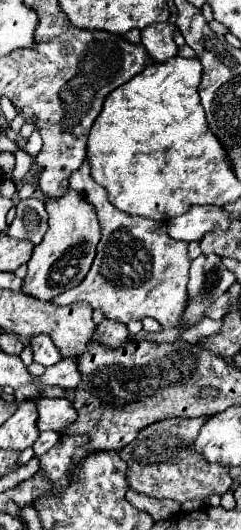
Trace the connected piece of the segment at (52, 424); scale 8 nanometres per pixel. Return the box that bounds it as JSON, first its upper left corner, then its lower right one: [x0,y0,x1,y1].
[37,398,77,432]

